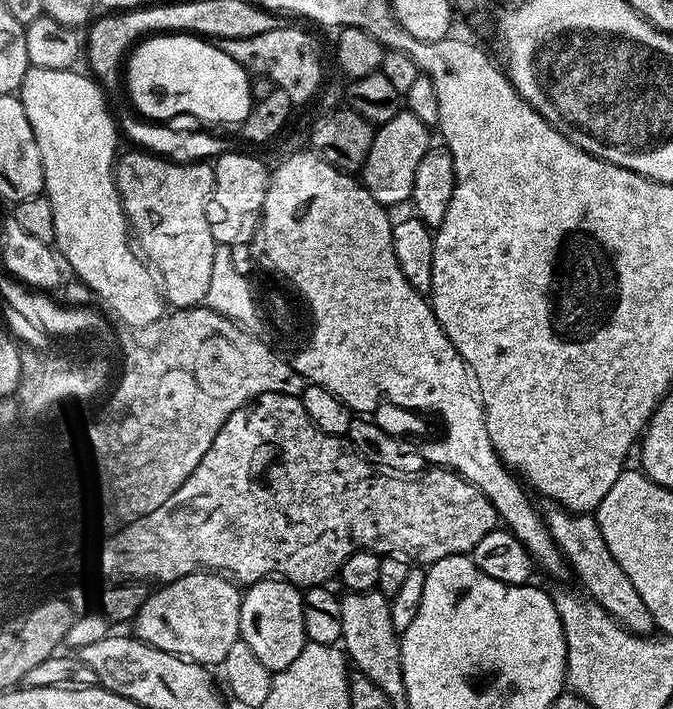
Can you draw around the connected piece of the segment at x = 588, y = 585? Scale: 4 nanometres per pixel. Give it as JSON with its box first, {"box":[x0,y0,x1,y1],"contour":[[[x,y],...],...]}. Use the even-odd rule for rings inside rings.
{"box":[546,506,654,634],"contour":[[[552,506],[546,512],[546,523],[558,550],[564,556],[565,565],[580,579],[579,587],[600,603],[623,628],[631,628],[641,634],[651,633],[654,625],[650,610],[646,610],[646,602],[642,602],[638,590],[634,590],[634,582],[626,578],[626,570],[622,570],[614,554],[610,554],[595,515],[577,514],[566,508]]]}

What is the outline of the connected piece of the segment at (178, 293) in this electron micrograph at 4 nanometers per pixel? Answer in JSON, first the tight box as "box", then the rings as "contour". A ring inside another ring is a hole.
{"box":[116,150,218,309],"contour":[[[147,150],[131,151],[121,151],[116,161],[116,188],[120,192],[124,214],[128,217],[131,235],[138,248],[140,243],[139,251],[146,257],[147,263],[154,268],[156,264],[155,271],[158,273],[165,301],[177,309],[195,308],[207,297],[210,290],[214,254],[218,247],[216,239],[212,237],[210,219],[210,197],[214,192],[213,165],[208,162],[165,160]]]}

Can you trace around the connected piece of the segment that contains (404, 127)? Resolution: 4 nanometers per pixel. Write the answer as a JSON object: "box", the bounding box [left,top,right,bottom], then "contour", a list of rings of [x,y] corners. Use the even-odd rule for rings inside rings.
{"box":[362,110,430,206],"contour":[[[401,110],[372,133],[372,145],[362,165],[362,183],[377,202],[385,206],[411,201],[414,190],[414,170],[422,162],[422,154],[430,146],[429,125],[423,124],[410,111]]]}

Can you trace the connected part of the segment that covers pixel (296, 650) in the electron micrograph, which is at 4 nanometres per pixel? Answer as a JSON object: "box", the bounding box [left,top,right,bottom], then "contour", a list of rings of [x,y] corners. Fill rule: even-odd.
{"box":[240,578,306,673],"contour":[[[269,578],[257,584],[247,585],[241,598],[240,637],[254,650],[258,662],[270,673],[286,670],[298,654],[302,654],[306,637],[304,635],[304,598],[301,589],[289,580]]]}

